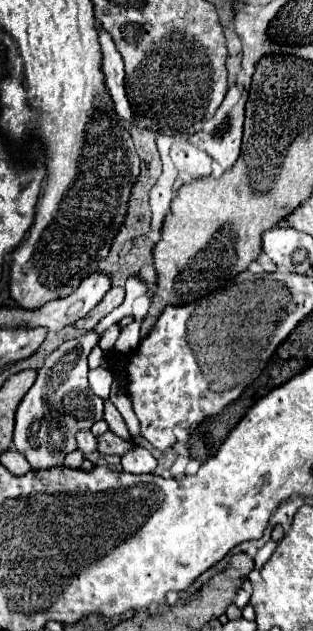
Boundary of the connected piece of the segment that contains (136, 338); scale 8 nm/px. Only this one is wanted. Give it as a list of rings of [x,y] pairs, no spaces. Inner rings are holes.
[[[132,321],[130,325],[126,325],[122,331],[120,331],[120,337],[116,341],[116,347],[114,351],[118,355],[122,353],[132,353],[140,343],[140,323],[138,321]]]

